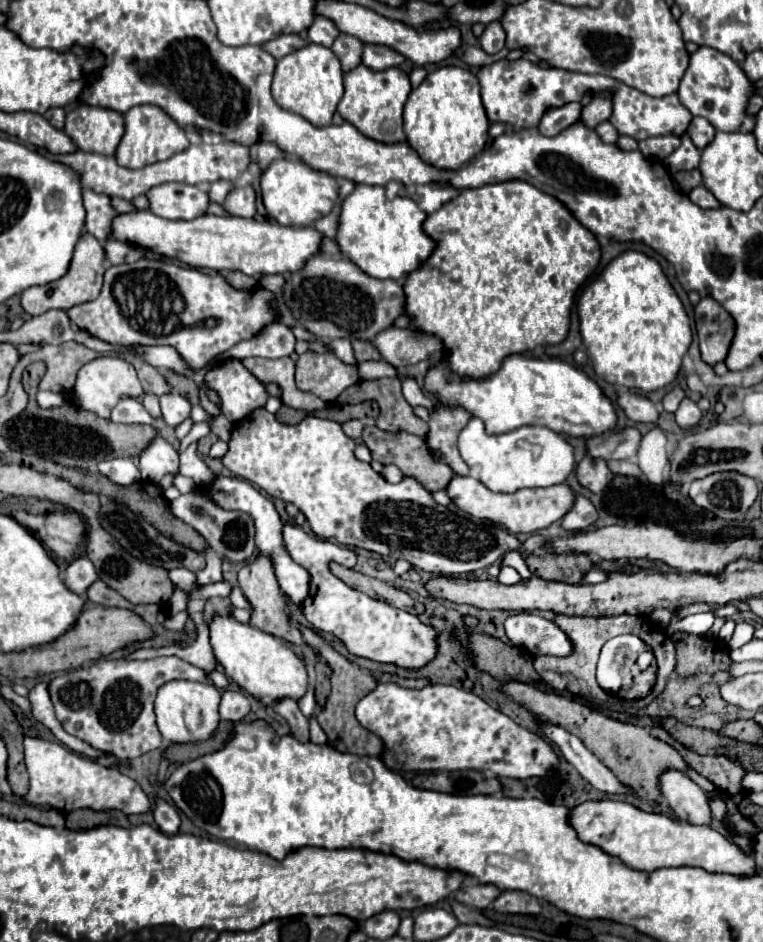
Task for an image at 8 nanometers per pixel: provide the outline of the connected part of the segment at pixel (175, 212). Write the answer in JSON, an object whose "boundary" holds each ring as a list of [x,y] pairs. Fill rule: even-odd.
{"boundary":[[[160,184],[146,194],[150,200],[150,210],[166,220],[194,220],[204,216],[210,204],[206,192],[190,184]]]}

